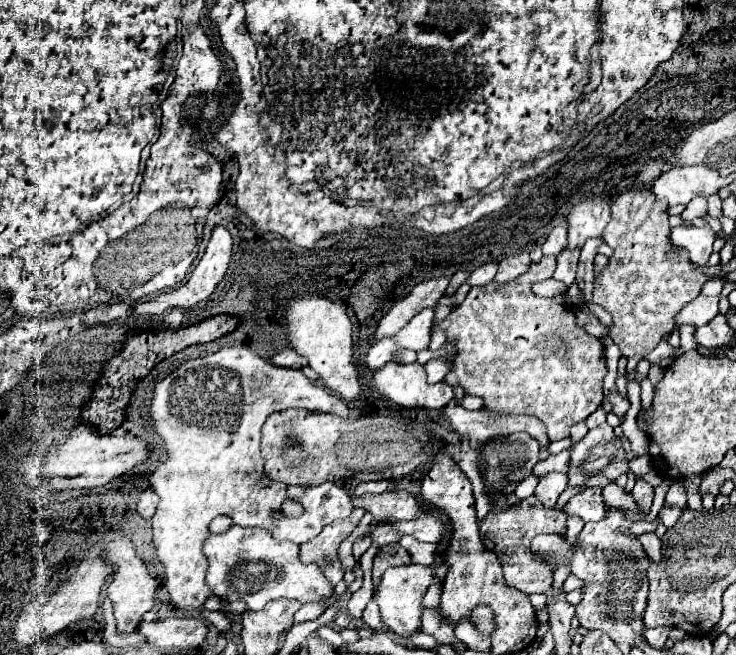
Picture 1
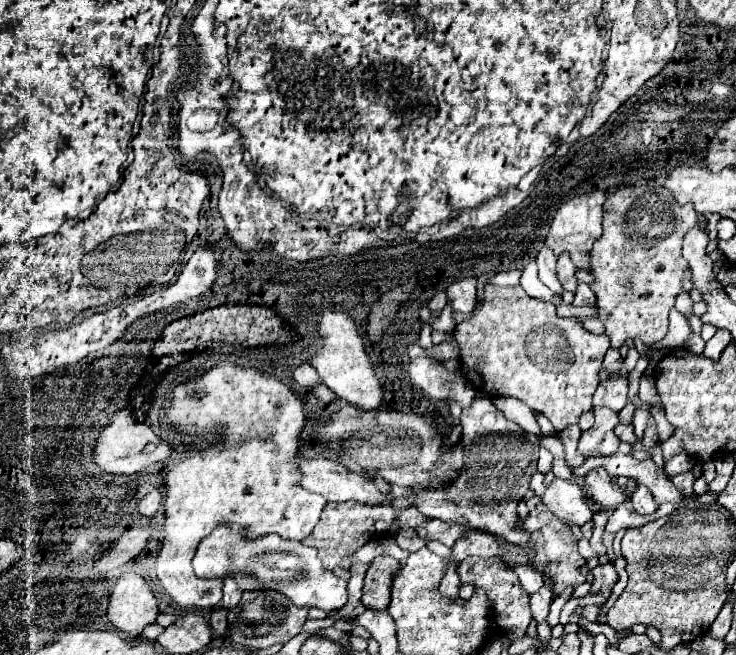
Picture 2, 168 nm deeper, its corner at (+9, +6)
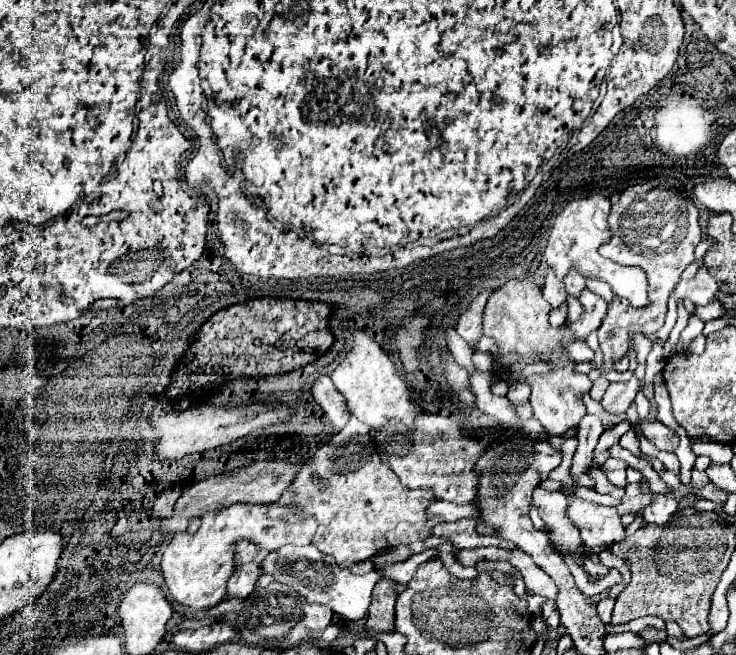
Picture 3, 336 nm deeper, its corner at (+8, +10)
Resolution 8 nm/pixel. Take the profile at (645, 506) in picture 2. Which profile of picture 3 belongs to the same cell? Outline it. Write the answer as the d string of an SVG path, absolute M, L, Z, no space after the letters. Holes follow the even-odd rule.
M663 494L653 496L653 504L643 510L647 524L667 524L671 520L671 516L677 512L679 512L677 500L663 496Z

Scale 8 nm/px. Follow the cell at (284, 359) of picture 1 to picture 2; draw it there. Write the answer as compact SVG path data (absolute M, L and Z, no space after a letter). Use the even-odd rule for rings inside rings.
M300 364L300 366L296 366L296 368L292 370L292 378L294 378L300 386L304 386L304 388L310 388L312 384L318 384L318 382L320 382L316 370L314 370L310 364Z

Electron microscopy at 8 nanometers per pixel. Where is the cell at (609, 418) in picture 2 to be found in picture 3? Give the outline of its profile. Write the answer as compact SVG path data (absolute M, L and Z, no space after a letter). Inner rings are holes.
M635 376L629 382L609 384L609 388L607 388L607 392L605 392L603 400L601 400L601 406L607 412L621 414L621 412L625 412L631 406L631 402L635 400L639 390L641 390L641 380L637 380Z

